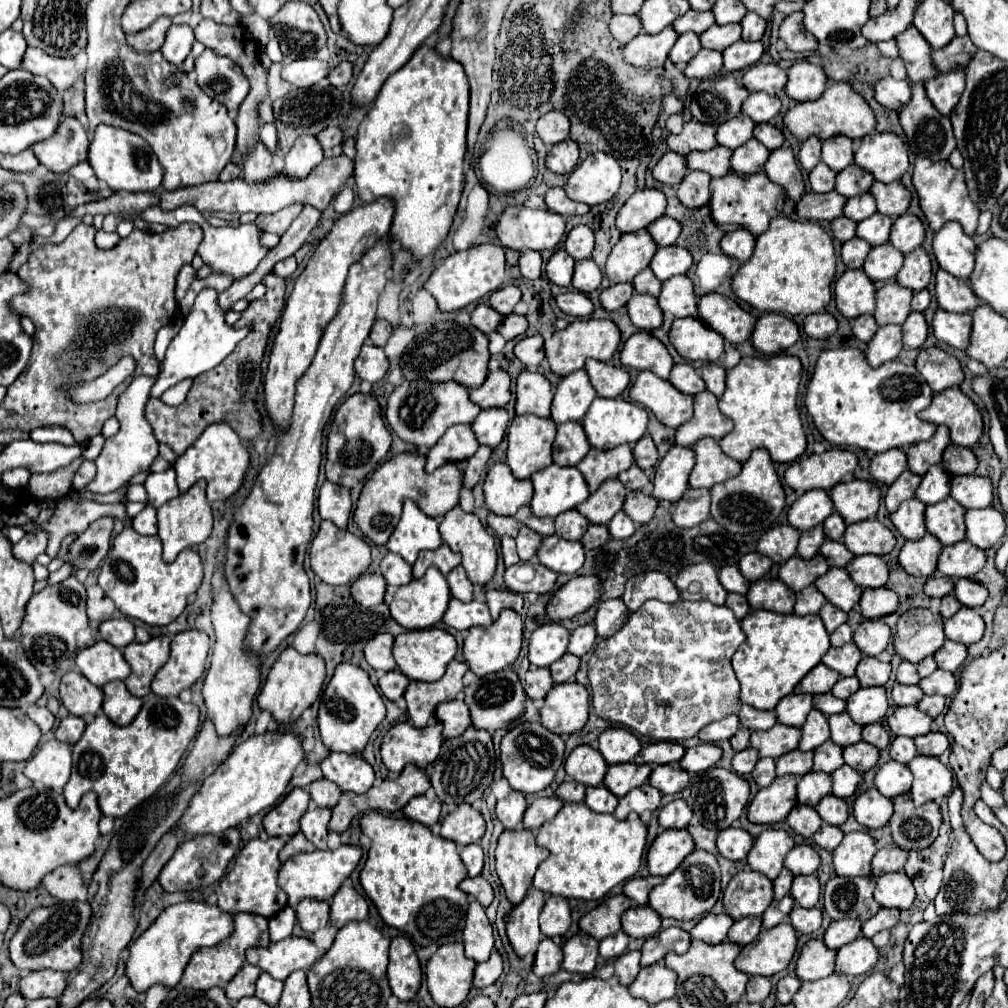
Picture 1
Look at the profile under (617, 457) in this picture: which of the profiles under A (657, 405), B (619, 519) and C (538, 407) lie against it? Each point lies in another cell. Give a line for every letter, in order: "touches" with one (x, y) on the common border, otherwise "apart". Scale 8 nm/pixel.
A: apart
B: apart
C: apart

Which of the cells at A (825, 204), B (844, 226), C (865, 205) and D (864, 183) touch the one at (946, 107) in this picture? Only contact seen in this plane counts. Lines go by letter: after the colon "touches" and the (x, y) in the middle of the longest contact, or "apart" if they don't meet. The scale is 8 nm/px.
A: apart
B: apart
C: apart
D: apart

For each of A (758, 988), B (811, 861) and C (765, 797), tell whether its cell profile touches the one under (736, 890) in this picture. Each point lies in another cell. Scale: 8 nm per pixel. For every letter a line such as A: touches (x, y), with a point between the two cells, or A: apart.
A: apart
B: apart
C: apart

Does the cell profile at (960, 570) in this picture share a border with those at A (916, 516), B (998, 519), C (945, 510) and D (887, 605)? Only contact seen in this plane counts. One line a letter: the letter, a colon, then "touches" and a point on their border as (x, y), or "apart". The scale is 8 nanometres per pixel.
A: apart
B: touches (975, 546)
C: touches (954, 543)
D: apart

